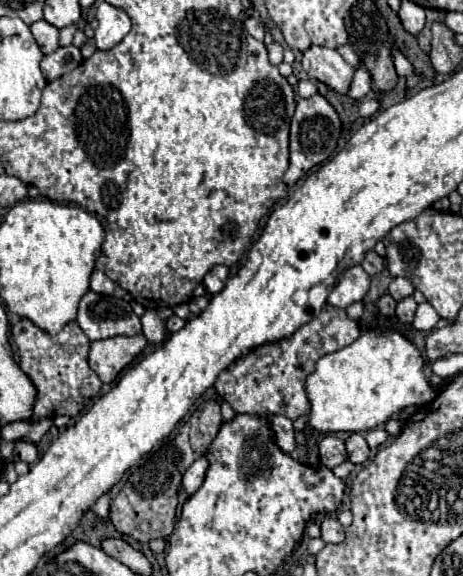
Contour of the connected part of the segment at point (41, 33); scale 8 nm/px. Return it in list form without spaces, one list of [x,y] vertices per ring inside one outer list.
[[[37,20],[31,24],[31,32],[41,46],[43,54],[51,54],[53,50],[59,48],[59,30],[51,26],[47,20]]]

